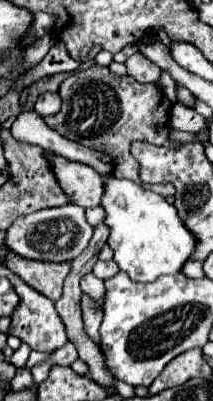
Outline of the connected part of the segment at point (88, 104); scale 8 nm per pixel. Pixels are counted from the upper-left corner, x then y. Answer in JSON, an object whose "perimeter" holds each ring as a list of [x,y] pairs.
{"perimeter":[[[92,66],[88,70],[80,70],[70,74],[62,84],[60,84],[60,96],[62,96],[62,108],[58,114],[54,116],[46,116],[46,124],[50,124],[50,128],[54,128],[58,134],[62,134],[64,138],[70,138],[86,148],[110,154],[114,158],[114,162],[118,162],[114,176],[116,178],[128,178],[132,182],[138,182],[138,162],[130,156],[130,144],[140,140],[140,142],[150,142],[150,144],[160,144],[160,146],[170,146],[176,148],[180,146],[178,142],[170,142],[168,140],[168,116],[170,116],[170,100],[164,96],[164,92],[154,90],[154,86],[150,84],[140,84],[130,76],[118,78],[110,72],[110,68],[104,66]]]}

